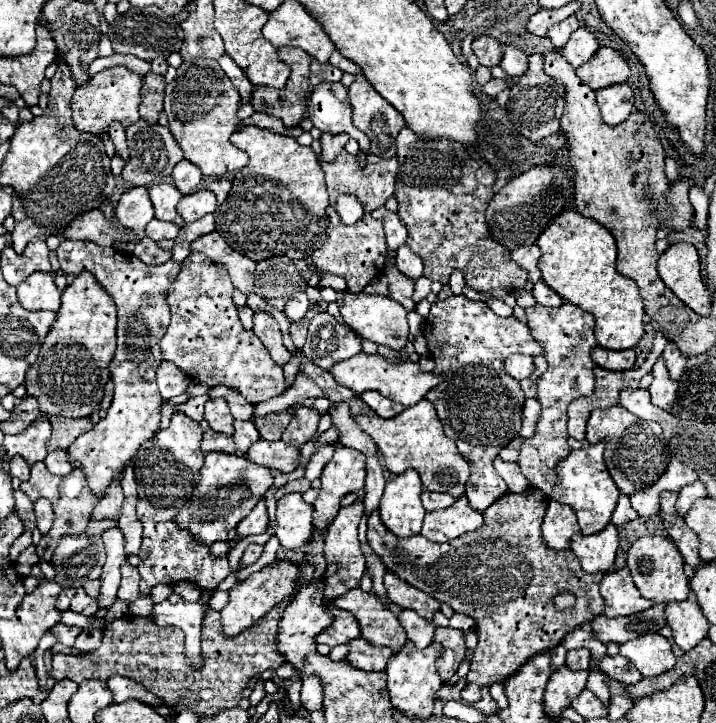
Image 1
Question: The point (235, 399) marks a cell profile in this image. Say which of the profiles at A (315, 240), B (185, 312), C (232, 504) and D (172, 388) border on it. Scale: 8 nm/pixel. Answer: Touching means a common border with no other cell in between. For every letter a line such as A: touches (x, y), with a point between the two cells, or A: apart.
A: apart
B: touches (236, 390)
C: apart
D: apart

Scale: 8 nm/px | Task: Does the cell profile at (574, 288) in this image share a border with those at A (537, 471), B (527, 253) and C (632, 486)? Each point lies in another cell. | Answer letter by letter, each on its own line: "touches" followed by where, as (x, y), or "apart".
A: touches (589, 313)
B: touches (538, 260)
C: apart

